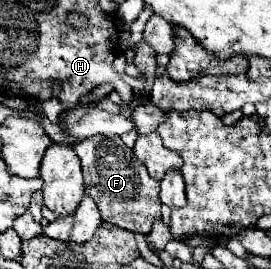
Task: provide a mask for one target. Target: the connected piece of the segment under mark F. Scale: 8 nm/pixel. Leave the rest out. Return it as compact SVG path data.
M102 135L84 139L82 143L74 145L74 151L82 161L86 191L96 201L102 219L130 233L148 235L152 223L162 219L162 203L158 197L160 183L148 175L146 167L134 155L134 151L128 149L120 137Z

